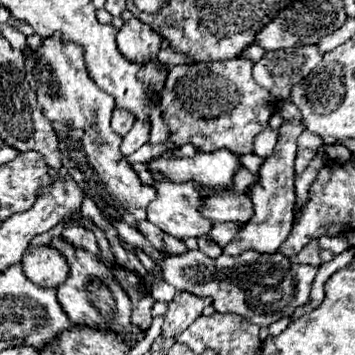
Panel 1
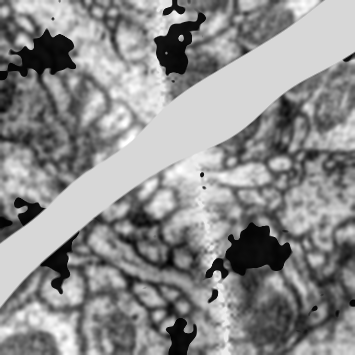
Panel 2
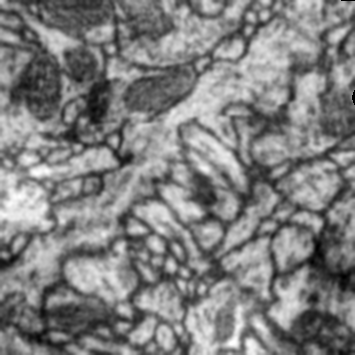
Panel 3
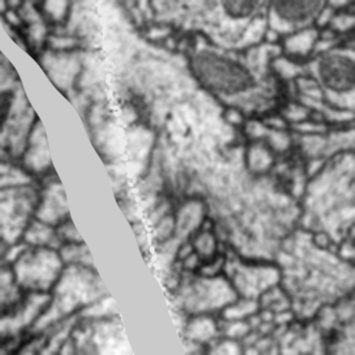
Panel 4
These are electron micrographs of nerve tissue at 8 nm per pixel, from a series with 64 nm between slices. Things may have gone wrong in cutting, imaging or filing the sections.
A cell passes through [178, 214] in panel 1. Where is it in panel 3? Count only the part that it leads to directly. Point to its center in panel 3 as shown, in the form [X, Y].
[185, 204]

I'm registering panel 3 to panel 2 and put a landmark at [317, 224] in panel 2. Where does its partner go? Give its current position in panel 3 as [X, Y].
[14, 222]

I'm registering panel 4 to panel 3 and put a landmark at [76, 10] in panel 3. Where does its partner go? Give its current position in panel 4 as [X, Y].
[297, 4]

